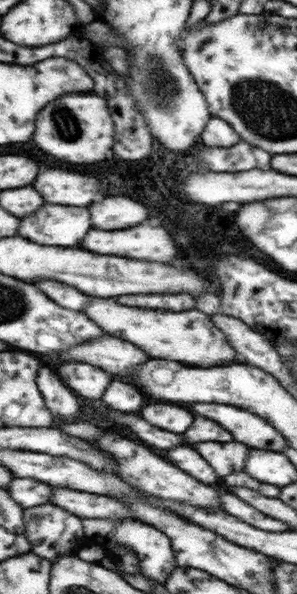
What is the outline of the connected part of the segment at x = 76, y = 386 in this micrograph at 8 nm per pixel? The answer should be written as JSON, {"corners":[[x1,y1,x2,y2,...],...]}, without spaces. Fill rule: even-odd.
{"corners":[[66,363,58,369,58,373,66,381,66,385,70,385,70,389,94,401,102,399,108,383,112,381,112,375,88,363]]}

